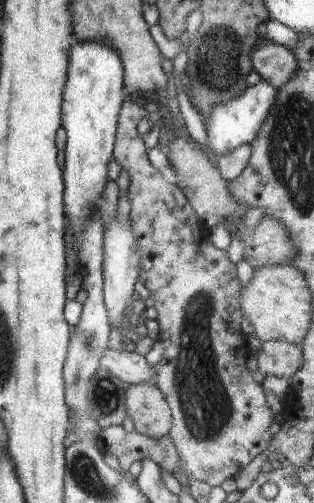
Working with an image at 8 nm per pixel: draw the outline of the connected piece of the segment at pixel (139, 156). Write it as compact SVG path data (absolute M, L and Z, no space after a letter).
M124 92L124 100L120 107L118 117L118 128L116 131L116 140L112 157L118 164L125 169L130 175L130 185L128 188L129 205L131 211L128 217L130 228L134 236L137 236L136 246L140 255L140 273L139 281L151 292L151 297L154 300L154 307L157 310L156 321L160 325L161 345L163 345L163 355L161 360L154 366L154 376L152 381L160 389L163 397L170 405L172 415L172 426L169 432L169 437L174 442L175 449L180 457L180 463L183 465L185 474L193 479L198 479L203 483L209 483L212 487L220 486L228 477L236 477L246 465L249 465L259 453L265 451L272 440L272 434L269 432L269 427L277 418L271 412L267 401L265 400L264 387L261 383L257 383L252 379L252 373L247 368L248 354L251 349L248 347L247 335L240 331L239 327L244 318L244 313L240 308L240 292L242 285L238 278L236 264L229 259L226 251L217 249L211 241L211 229L208 228L197 216L195 210L191 207L189 200L183 193L183 190L177 186L174 181L165 173L157 169L148 158L147 148L137 132L137 123L147 115L146 107L136 102L127 92Z

